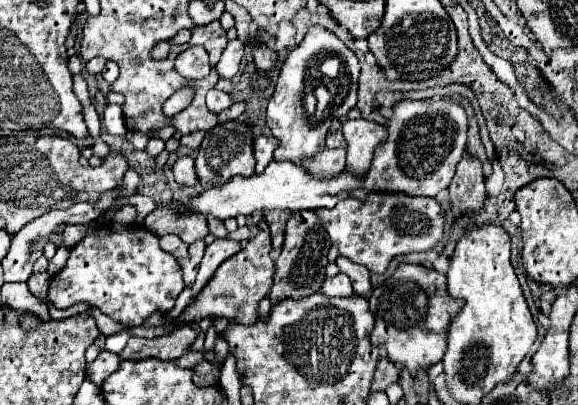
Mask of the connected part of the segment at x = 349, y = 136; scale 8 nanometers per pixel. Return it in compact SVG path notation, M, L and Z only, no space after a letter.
M354 119L354 121L346 121L342 131L348 141L346 171L350 171L362 179L372 165L376 147L386 141L388 129L380 123L368 121L368 119Z

